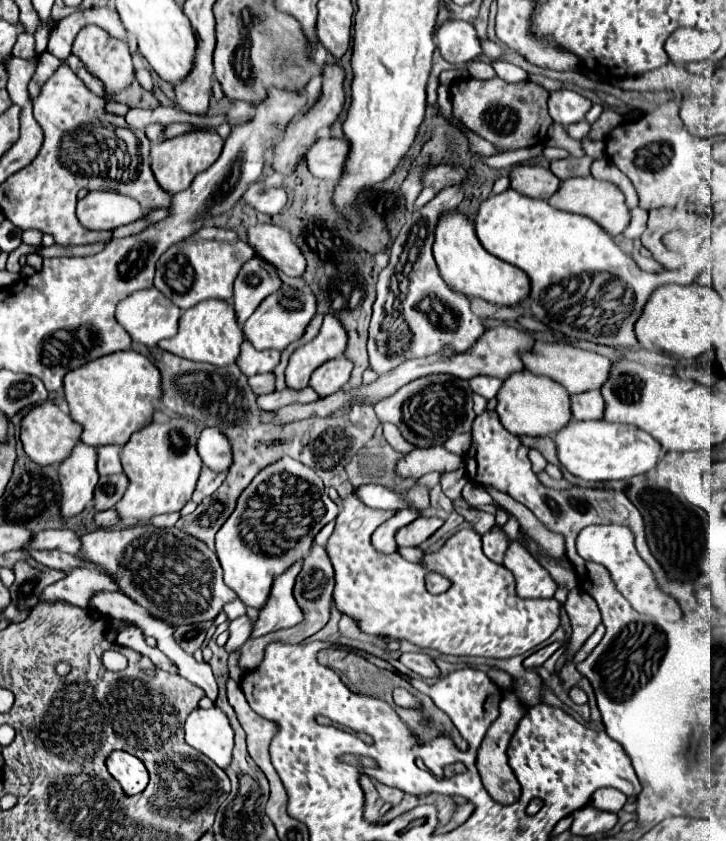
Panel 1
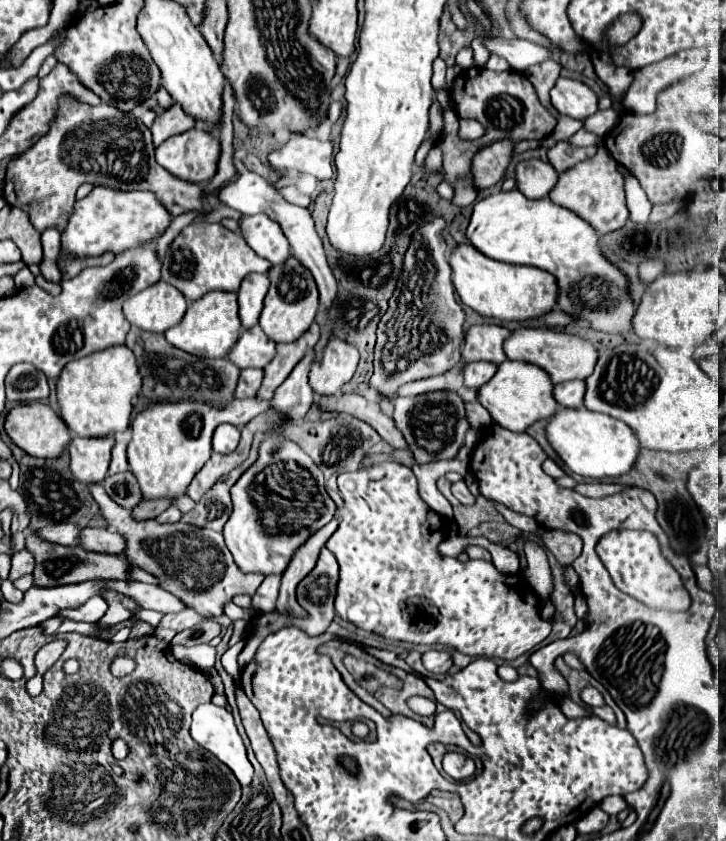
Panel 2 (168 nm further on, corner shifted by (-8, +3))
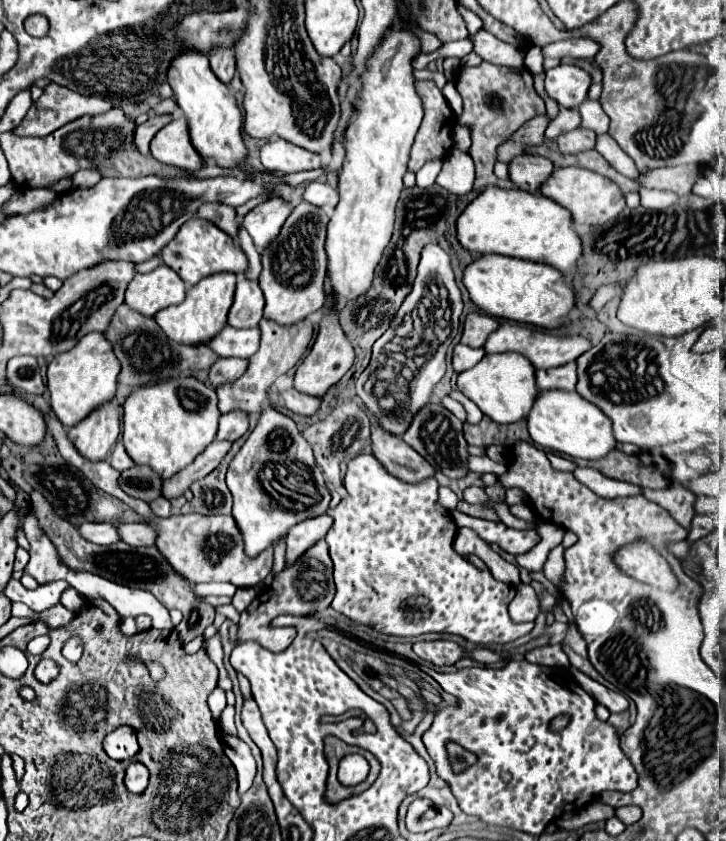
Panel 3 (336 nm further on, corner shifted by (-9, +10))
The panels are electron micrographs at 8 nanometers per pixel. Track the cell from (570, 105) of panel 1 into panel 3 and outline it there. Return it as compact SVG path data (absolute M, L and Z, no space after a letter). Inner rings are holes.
M558 64L546 70L546 92L564 108L578 108L586 100L590 84L590 74L576 64Z

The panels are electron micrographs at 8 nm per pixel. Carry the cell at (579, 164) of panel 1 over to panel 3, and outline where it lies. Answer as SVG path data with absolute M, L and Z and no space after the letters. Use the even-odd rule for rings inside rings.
M576 128L570 130L566 134L560 134L556 138L560 152L564 154L576 154L576 152L584 152L584 150L592 150L596 144L596 134L592 130L586 128Z

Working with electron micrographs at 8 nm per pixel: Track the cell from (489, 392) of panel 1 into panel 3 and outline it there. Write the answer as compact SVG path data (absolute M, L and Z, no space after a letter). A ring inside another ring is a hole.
M456 344L452 352L452 366L456 372L468 370L470 366L476 366L484 354L486 354L484 348L470 348L466 344Z

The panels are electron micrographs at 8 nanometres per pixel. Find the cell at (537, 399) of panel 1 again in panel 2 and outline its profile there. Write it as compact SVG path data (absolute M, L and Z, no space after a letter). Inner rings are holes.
M505 361L505 365L499 365L493 381L479 389L479 401L489 409L493 421L509 431L525 431L533 423L549 419L557 411L557 401L553 399L553 383L547 373L537 369L537 365L523 361Z

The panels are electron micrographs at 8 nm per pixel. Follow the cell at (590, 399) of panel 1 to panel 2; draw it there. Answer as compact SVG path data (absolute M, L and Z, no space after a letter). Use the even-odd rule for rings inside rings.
M565 381L565 385L555 385L553 397L559 405L567 409L581 409L585 397L585 381Z

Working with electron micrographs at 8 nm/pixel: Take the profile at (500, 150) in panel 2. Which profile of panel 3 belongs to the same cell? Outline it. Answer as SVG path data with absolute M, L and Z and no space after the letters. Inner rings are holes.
M548 114L542 116L534 116L532 120L528 120L508 142L504 142L498 148L498 160L500 162L510 162L514 156L524 154L526 146L538 146L544 142L544 130L550 124Z

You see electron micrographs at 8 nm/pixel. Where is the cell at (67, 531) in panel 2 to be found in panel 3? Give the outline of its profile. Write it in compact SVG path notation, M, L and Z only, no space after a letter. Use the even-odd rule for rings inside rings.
M86 522L82 526L78 526L80 534L90 538L90 542L94 544L118 544L122 538L118 534L118 526L116 524L98 524L98 522Z

